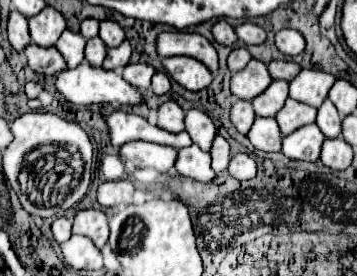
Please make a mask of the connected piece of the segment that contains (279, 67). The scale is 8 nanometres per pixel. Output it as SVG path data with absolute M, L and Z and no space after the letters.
M273 60L273 62L269 64L269 74L271 74L273 80L287 80L287 82L291 82L299 72L301 72L301 68L299 68L299 64L295 64L295 62Z

